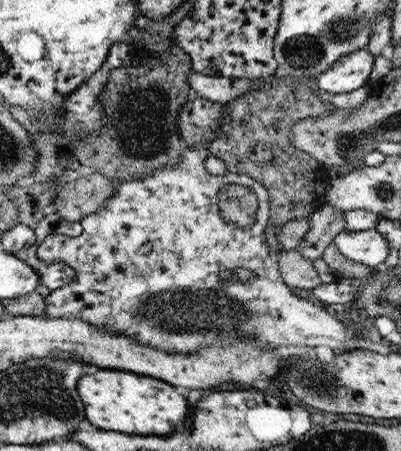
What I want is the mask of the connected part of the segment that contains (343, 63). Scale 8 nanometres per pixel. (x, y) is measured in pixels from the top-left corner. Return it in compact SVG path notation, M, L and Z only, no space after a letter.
M367 48L340 56L331 66L315 77L319 88L326 93L343 94L370 82L374 56Z

